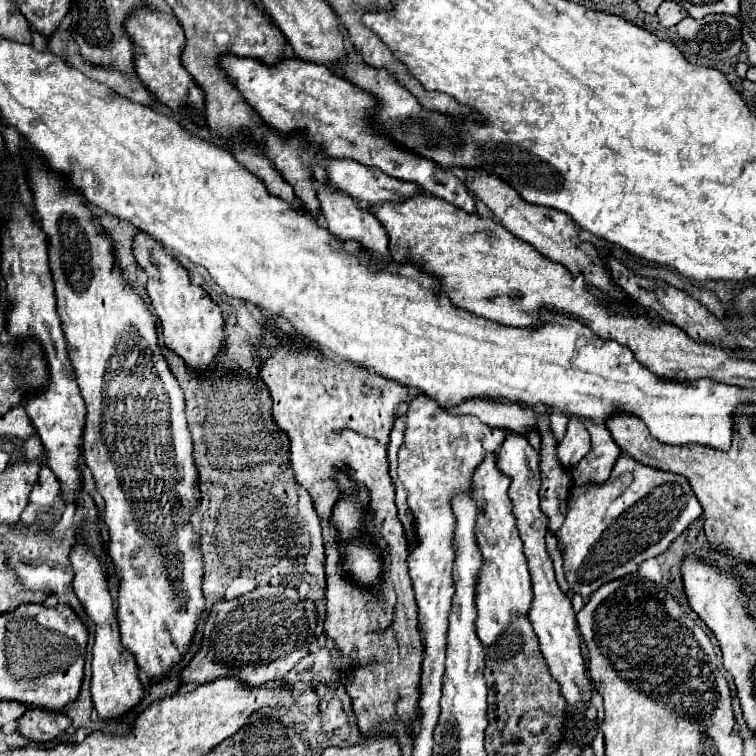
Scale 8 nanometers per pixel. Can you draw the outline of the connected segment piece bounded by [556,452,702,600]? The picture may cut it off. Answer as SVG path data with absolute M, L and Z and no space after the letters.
M622 452L610 476L618 476L618 478L606 480L604 484L588 482L588 484L572 488L566 520L562 528L556 532L558 552L564 558L564 576L568 580L568 586L572 592L580 594L584 600L588 600L588 596L594 590L598 590L602 584L622 578L630 572L636 572L644 560L662 554L668 548L668 544L674 538L678 538L702 514L702 508L688 480L680 474L670 474L670 472L640 464L632 456Z

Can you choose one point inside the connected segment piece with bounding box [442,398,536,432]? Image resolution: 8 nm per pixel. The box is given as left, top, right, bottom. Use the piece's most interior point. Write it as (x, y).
(498, 413)

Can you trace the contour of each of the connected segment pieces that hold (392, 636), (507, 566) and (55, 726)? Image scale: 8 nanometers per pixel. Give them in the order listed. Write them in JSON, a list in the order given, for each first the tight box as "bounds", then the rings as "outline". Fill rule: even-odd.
[{"bounds":[256,338,424,738],"outline":[[[264,338],[258,340],[256,348],[264,348],[264,350],[270,350],[270,356],[264,358],[264,366],[260,368],[260,380],[264,382],[264,386],[268,388],[270,392],[270,398],[272,398],[272,416],[274,416],[274,422],[278,424],[278,428],[288,436],[288,442],[290,442],[290,466],[296,474],[296,480],[310,492],[314,504],[316,504],[316,510],[322,518],[322,528],[324,528],[324,544],[326,544],[326,618],[324,618],[324,636],[330,638],[334,642],[334,656],[336,658],[348,658],[348,660],[356,660],[358,666],[350,666],[346,670],[340,670],[340,678],[342,678],[342,684],[346,686],[346,692],[348,696],[352,698],[352,710],[356,714],[356,720],[358,720],[358,728],[362,732],[364,738],[368,738],[368,730],[372,730],[372,724],[382,724],[382,722],[402,722],[404,726],[412,728],[412,724],[416,724],[420,720],[420,676],[422,676],[422,660],[424,660],[424,644],[422,644],[422,634],[420,634],[420,628],[418,628],[418,606],[416,606],[416,598],[414,598],[414,588],[412,588],[412,580],[410,580],[410,574],[408,574],[408,542],[406,542],[406,536],[404,536],[404,528],[402,528],[402,522],[398,518],[398,512],[396,512],[396,504],[394,504],[394,484],[392,484],[392,478],[388,474],[388,458],[386,458],[386,450],[388,450],[388,440],[390,440],[390,430],[392,430],[392,424],[394,424],[394,416],[396,416],[396,410],[400,404],[412,404],[412,400],[416,398],[416,394],[410,394],[410,390],[390,378],[384,378],[384,376],[378,376],[374,370],[370,368],[364,368],[364,366],[358,366],[358,364],[352,364],[348,362],[348,370],[342,370],[340,374],[326,374],[326,362],[324,362],[324,356],[322,352],[318,350],[316,344],[308,344],[308,342],[300,342],[298,346],[296,344],[288,344],[288,346],[276,346],[276,348],[268,348],[264,344]],[[334,468],[340,468],[344,470],[354,482],[358,484],[366,484],[366,488],[370,490],[370,506],[372,506],[372,518],[370,518],[370,524],[368,524],[368,530],[374,538],[374,542],[378,544],[380,552],[384,554],[384,578],[382,578],[382,584],[380,584],[380,590],[376,594],[368,592],[368,590],[362,590],[362,588],[356,588],[354,584],[348,582],[348,578],[344,578],[344,572],[342,568],[338,566],[340,564],[340,552],[338,552],[338,544],[336,544],[336,532],[330,524],[330,508],[334,506],[334,502],[338,500],[340,496],[340,490],[338,490],[338,484],[334,482],[332,474],[334,474]]]},{"bounds":[474,454,532,646],"outline":[[[494,454],[486,456],[484,462],[476,468],[474,476],[474,500],[478,504],[480,516],[476,524],[476,540],[484,554],[482,576],[478,580],[478,620],[476,632],[484,646],[492,646],[496,638],[506,632],[516,616],[528,616],[532,608],[532,582],[524,556],[524,546],[518,534],[516,518],[512,512],[512,500],[508,496],[510,478],[502,476],[494,464]]]},{"bounds":[18,710,70,742],"outline":[[[26,710],[18,720],[18,732],[34,742],[50,742],[70,726],[70,718],[62,712],[38,712]]]}]

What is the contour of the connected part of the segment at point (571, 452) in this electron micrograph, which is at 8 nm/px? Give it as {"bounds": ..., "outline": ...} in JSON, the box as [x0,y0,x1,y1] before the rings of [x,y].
{"bounds":[558,414,590,468],"outline":[[[568,414],[568,430],[566,436],[558,444],[558,460],[562,466],[572,468],[576,466],[590,450],[590,436],[586,426],[578,416]]]}

